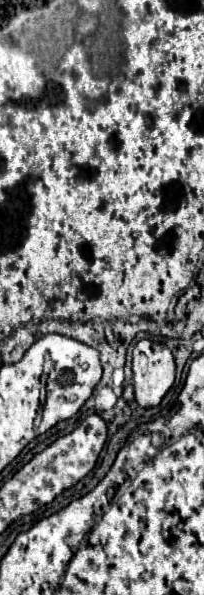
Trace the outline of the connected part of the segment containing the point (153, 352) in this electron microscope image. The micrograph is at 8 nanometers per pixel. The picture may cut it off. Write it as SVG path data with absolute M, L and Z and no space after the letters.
M139 340L133 348L133 388L141 408L159 406L175 382L175 360L163 342Z

